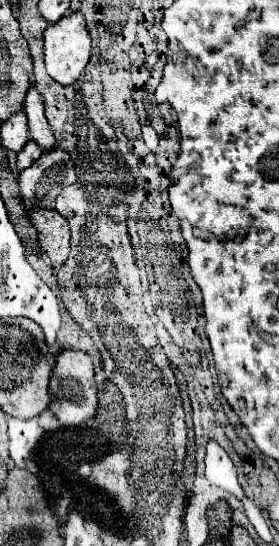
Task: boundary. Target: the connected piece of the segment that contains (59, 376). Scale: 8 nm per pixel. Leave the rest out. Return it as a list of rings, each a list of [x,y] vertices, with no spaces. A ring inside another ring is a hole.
[[[62,349],[56,355],[56,365],[54,365],[54,371],[52,371],[52,379],[50,379],[48,391],[52,395],[50,411],[54,413],[54,417],[62,425],[70,427],[70,425],[80,425],[80,423],[92,419],[96,415],[96,407],[98,407],[92,359],[86,353],[82,353],[82,351]]]

